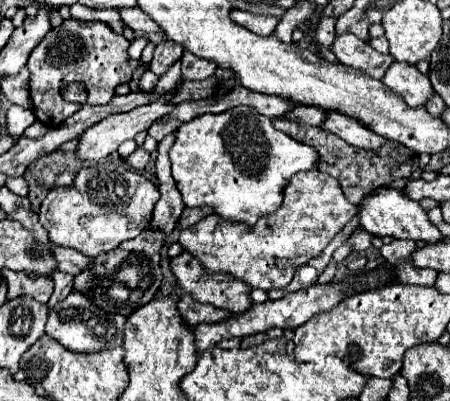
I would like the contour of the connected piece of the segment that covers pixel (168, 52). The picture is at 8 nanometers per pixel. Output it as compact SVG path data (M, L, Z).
M164 40L156 46L154 50L154 58L150 62L150 70L158 76L162 76L180 56L182 56L184 48L180 48L180 44L172 42L172 40Z

